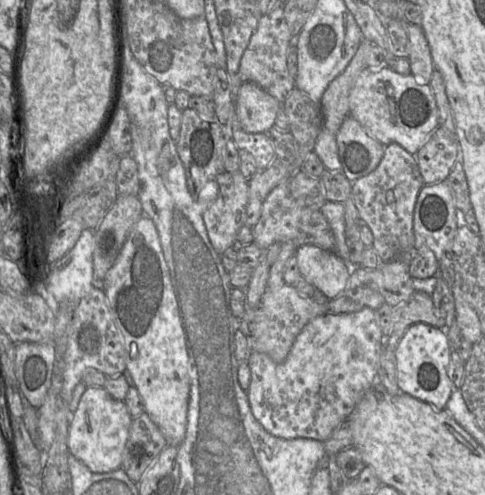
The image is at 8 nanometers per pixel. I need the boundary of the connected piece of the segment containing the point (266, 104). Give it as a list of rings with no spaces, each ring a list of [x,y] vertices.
[[[242,82],[235,103],[237,122],[247,133],[266,133],[282,104],[253,82]]]

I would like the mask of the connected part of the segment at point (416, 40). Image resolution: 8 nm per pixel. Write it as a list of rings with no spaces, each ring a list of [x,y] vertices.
[[[413,24],[407,26],[409,39],[409,55],[411,74],[419,84],[429,84],[434,63],[431,51],[421,26]]]

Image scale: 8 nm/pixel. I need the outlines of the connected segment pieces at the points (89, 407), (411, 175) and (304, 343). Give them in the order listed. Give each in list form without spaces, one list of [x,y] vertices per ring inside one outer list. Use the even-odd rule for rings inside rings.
[[[87,387],[77,409],[70,417],[70,454],[94,473],[107,473],[121,468],[132,419],[124,401],[112,398],[103,387]]]
[[[397,143],[385,146],[378,166],[368,175],[351,184],[351,195],[359,217],[373,234],[372,247],[382,262],[414,252],[413,213],[421,188],[424,186],[415,155]]]
[[[363,307],[354,312],[340,314],[326,313],[312,319],[297,335],[286,359],[281,363],[274,362],[265,353],[251,351],[245,362],[247,362],[251,371],[251,382],[247,390],[247,397],[254,417],[268,433],[277,438],[284,440],[316,440],[324,442],[338,425],[355,409],[362,396],[375,385],[383,347],[384,334],[376,319],[375,309]]]

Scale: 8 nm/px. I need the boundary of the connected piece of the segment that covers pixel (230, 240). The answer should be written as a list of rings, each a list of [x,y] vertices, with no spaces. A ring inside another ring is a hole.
[[[224,171],[214,180],[208,181],[195,200],[200,205],[209,240],[214,249],[222,255],[235,246],[236,235],[244,225],[248,203],[248,181],[240,171]]]

